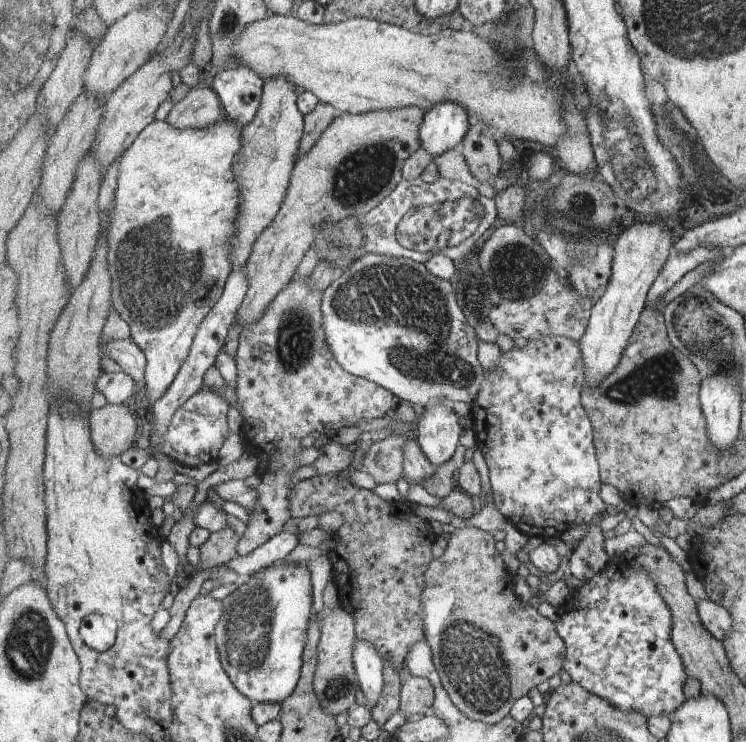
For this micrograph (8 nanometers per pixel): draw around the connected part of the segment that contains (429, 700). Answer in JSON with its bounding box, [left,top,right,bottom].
[400,675,435,720]

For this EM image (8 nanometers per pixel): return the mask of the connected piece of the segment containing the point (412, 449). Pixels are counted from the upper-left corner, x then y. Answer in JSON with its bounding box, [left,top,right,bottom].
[404,440,437,486]

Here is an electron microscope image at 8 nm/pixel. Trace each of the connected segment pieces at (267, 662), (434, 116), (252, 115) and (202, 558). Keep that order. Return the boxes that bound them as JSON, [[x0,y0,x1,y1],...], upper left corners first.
[[217,562,314,704],[421,102,471,158],[212,67,265,125],[199,528,239,571]]

